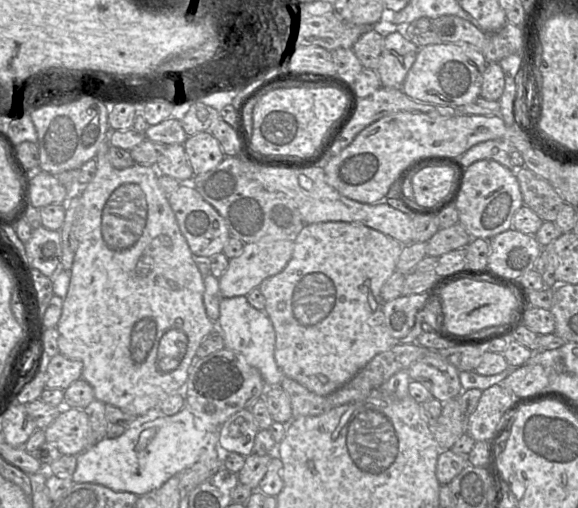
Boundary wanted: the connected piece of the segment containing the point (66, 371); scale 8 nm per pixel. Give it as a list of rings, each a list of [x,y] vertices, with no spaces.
[[[57,353],[51,357],[46,372],[46,388],[67,389],[73,382],[83,378],[83,363],[68,355]]]

